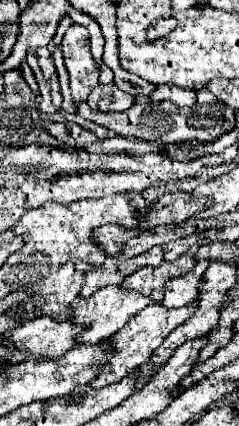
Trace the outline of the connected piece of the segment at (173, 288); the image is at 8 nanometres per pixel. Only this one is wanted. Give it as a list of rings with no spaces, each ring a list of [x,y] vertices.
[[[199,261],[187,275],[167,281],[165,293],[163,293],[163,307],[177,309],[177,307],[185,307],[185,305],[193,303],[199,293],[199,281],[201,281],[207,265],[209,265],[209,261]]]

